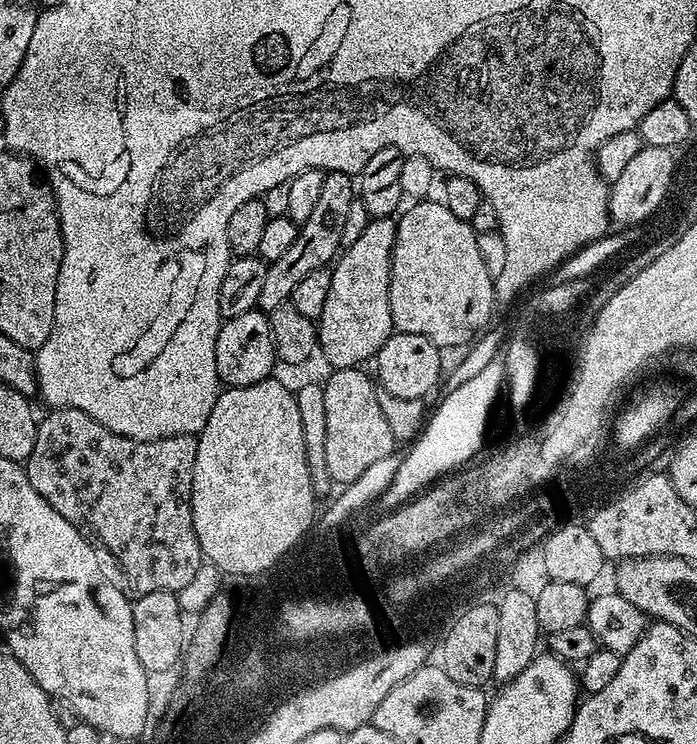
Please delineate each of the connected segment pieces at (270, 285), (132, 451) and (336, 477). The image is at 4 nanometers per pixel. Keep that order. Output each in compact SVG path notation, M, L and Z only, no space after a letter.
M344 172L327 173L322 182L322 191L318 194L318 202L310 213L310 218L299 225L294 242L290 242L290 250L282 254L282 258L268 264L266 282L262 285L259 307L271 310L279 304L287 304L294 294L294 286L311 274L313 270L328 268L337 259L341 251L342 230L346 227L346 218L350 211L350 202L354 199L354 180Z
M54 408L45 411L45 416L39 417L36 426L36 437L34 438L34 450L30 450L26 461L26 471L30 478L30 486L34 486L34 490L38 490L38 494L47 504L54 506L54 510L58 510L58 514L62 514L62 518L66 518L66 522L70 522L70 526L74 526L86 537L89 541L95 542L101 549L105 548L114 559L120 563L120 568L124 571L124 576L128 579L127 587L133 588L133 593L136 596L145 596L146 594L154 594L155 592L175 592L177 594L183 593L183 588L188 588L196 580L196 575L200 572L200 560L202 564L202 553L200 550L200 543L196 537L196 531L194 530L194 522L192 521L192 479L194 478L194 462L196 461L196 436L171 436L170 438L162 438L161 440L135 440L134 438L126 438L122 434L114 434L113 428L107 428L102 426L102 422L94 422L94 418L90 418L90 414L86 414L82 410L77 408Z
M338 368L329 373L328 380L323 381L326 394L326 470L330 470L333 482L345 486L360 478L374 462L391 454L397 447L397 442L390 434L390 425L382 415L378 388L373 377L369 373L368 377L360 368Z

